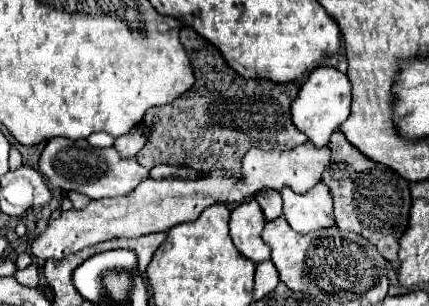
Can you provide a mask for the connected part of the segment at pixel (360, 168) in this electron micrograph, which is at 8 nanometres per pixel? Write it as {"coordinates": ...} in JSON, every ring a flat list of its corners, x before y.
{"coordinates":[[337,130,329,138,331,162,327,164,321,182,329,186,333,196,333,214,335,224,341,230,349,230,365,236,383,258,387,258,393,270,399,270,399,238,409,226,409,210,411,210,411,192,409,182,395,174,391,168,377,164,363,156,357,148,353,148,345,136]]}

